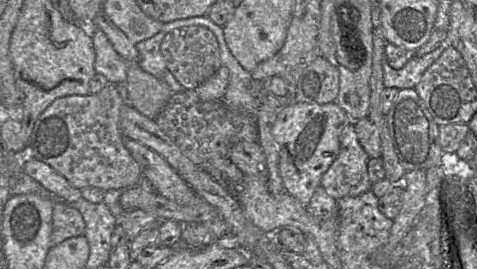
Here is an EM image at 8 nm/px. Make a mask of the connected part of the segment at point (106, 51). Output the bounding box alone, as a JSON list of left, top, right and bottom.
[78,22,127,85]

